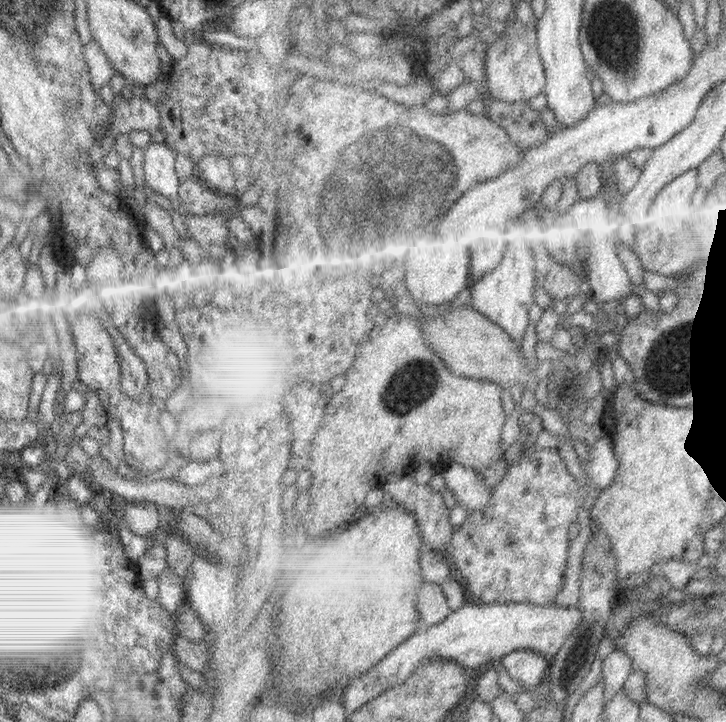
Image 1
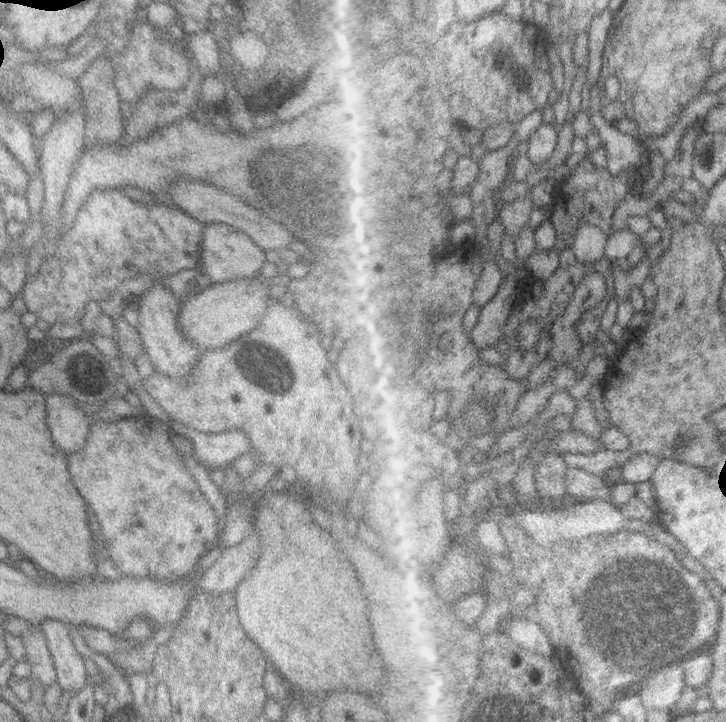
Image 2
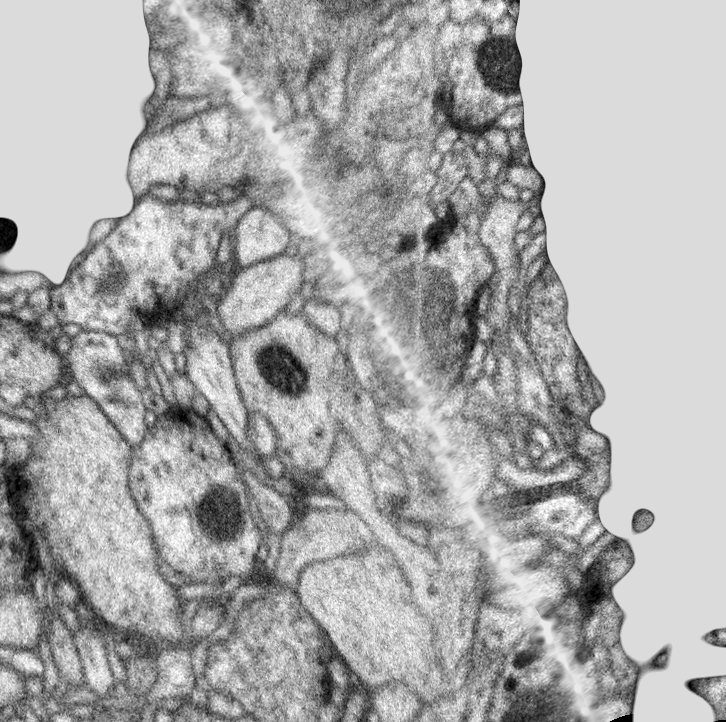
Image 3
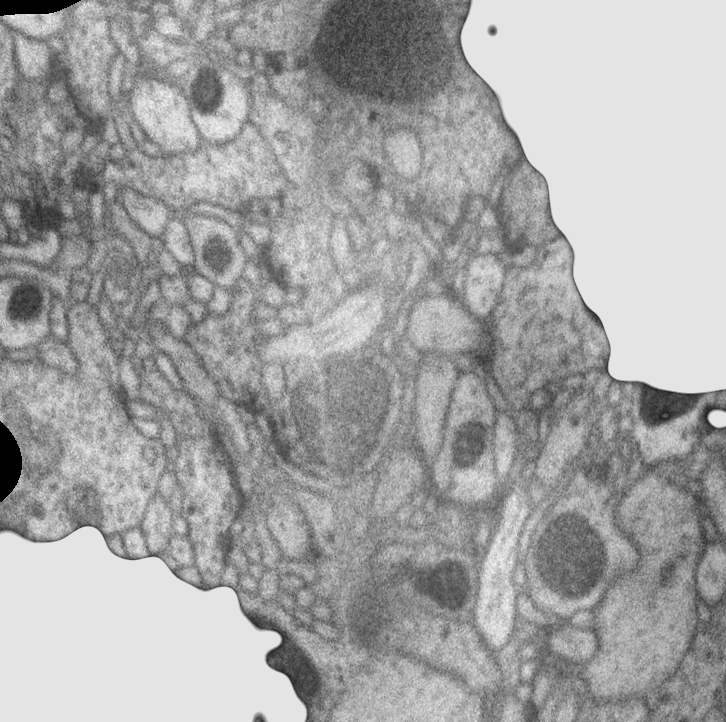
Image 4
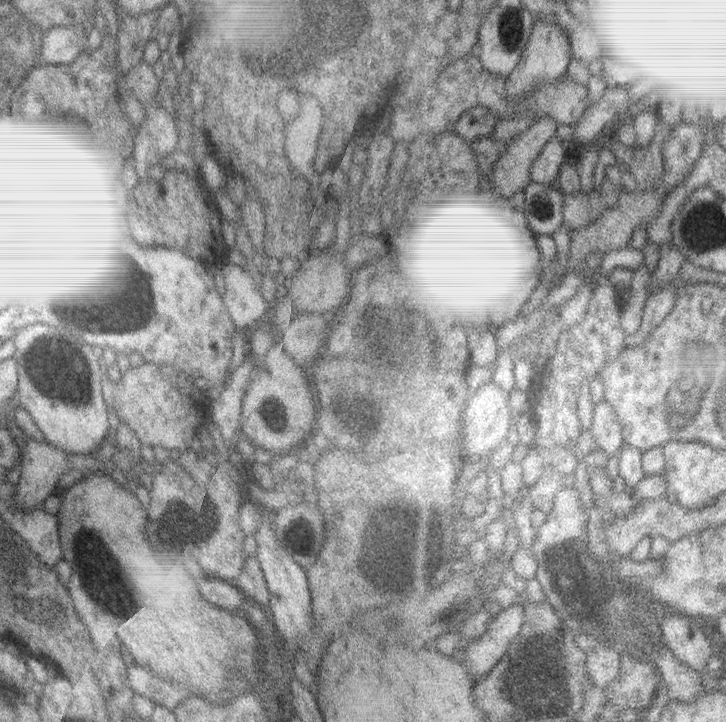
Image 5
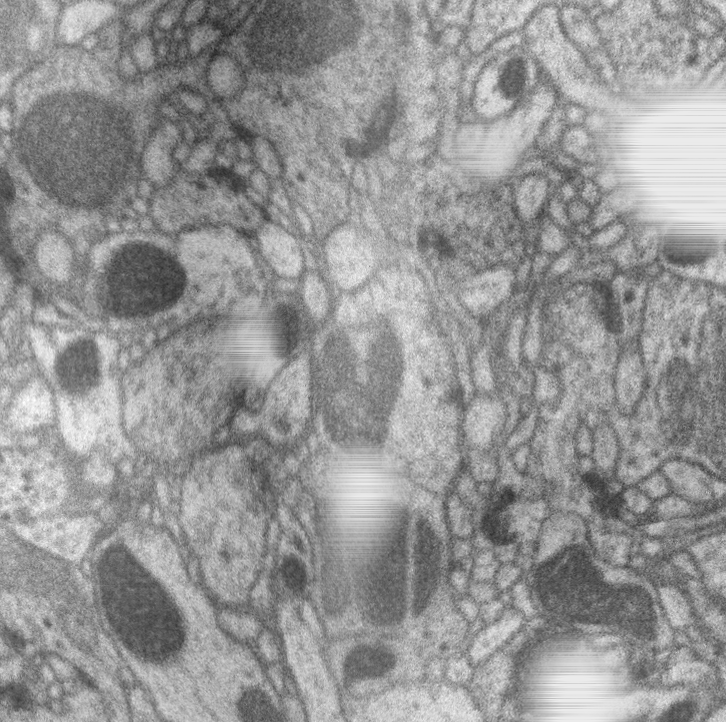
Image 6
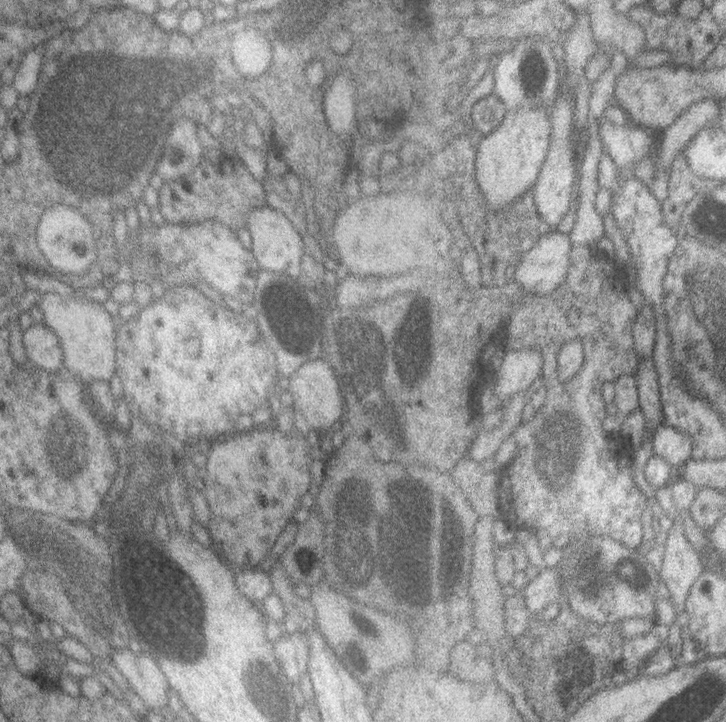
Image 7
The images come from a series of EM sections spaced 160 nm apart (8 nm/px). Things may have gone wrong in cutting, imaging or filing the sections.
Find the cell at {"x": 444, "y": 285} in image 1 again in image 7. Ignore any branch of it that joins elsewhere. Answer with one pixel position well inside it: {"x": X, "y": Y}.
{"x": 277, "y": 249}

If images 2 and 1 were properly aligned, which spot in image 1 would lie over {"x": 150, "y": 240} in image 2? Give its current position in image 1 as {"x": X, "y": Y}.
{"x": 507, "y": 252}

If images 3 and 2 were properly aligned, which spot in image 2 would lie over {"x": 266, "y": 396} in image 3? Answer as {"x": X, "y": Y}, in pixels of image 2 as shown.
{"x": 255, "y": 401}

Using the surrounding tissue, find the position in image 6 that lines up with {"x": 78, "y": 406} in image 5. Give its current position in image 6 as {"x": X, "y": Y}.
{"x": 103, "y": 423}

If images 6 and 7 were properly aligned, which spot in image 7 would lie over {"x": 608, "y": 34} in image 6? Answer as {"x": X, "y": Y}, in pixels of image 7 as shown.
{"x": 618, "y": 0}

